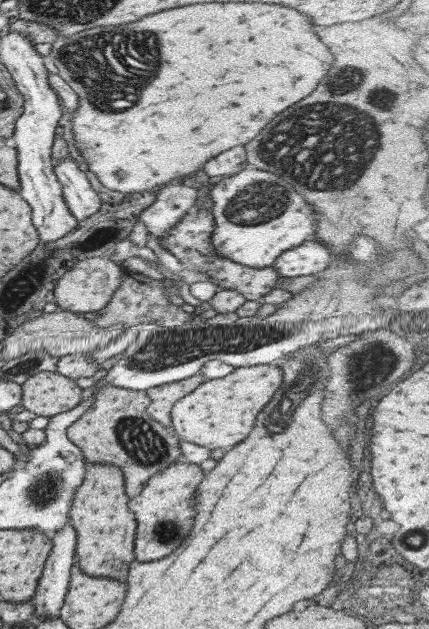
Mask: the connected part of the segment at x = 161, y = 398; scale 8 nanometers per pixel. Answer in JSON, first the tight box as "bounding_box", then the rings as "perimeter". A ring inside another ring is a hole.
{"bounding_box":[145,373,205,429],"perimeter":[[[197,373],[171,383],[147,389],[145,391],[149,398],[149,405],[146,407],[147,414],[162,426],[170,429],[170,411],[173,404],[181,397],[191,393],[205,380],[205,376]]]}

